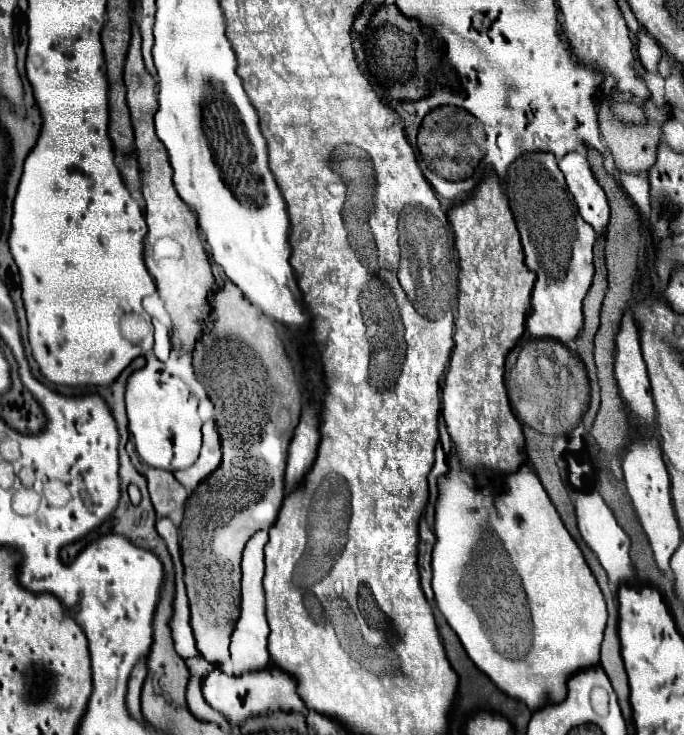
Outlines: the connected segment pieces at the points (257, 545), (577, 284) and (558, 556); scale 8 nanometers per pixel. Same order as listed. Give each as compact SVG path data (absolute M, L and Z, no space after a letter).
M259 531L249 539L245 551L243 551L243 579L241 579L241 617L237 621L237 627L231 635L231 671L235 677L253 673L253 671L263 671L269 667L269 651L267 651L267 617L265 617L265 595L261 587L263 579L263 547L267 543L267 531Z
M527 153L509 167L505 191L521 235L525 265L537 275L527 331L531 337L549 337L569 345L583 327L581 307L593 281L595 231L581 219L573 195L563 185L565 177L553 153Z
M451 455L449 461L449 473L443 475L439 479L439 499L435 505L435 535L437 535L437 543L433 547L433 593L435 593L435 601L439 611L443 613L443 617L447 619L449 627L457 633L457 637L461 639L469 659L509 697L523 701L531 711L539 711L541 707L549 705L549 703L561 703L567 697L567 681L577 675L583 669L591 669L599 665L599 653L601 653L601 643L603 643L603 631L607 625L607 609L605 609L605 599L603 593L599 591L599 585L591 573L591 569L585 563L585 557L579 549L579 545L573 541L573 537L569 535L569 531L565 529L557 509L553 507L553 503L549 503L549 497L545 495L545 489L541 487L541 481L537 479L537 475L533 475L529 465L523 465L517 473L503 477L503 491L497 493L495 489L475 489L473 477L469 473L465 473L455 455Z

